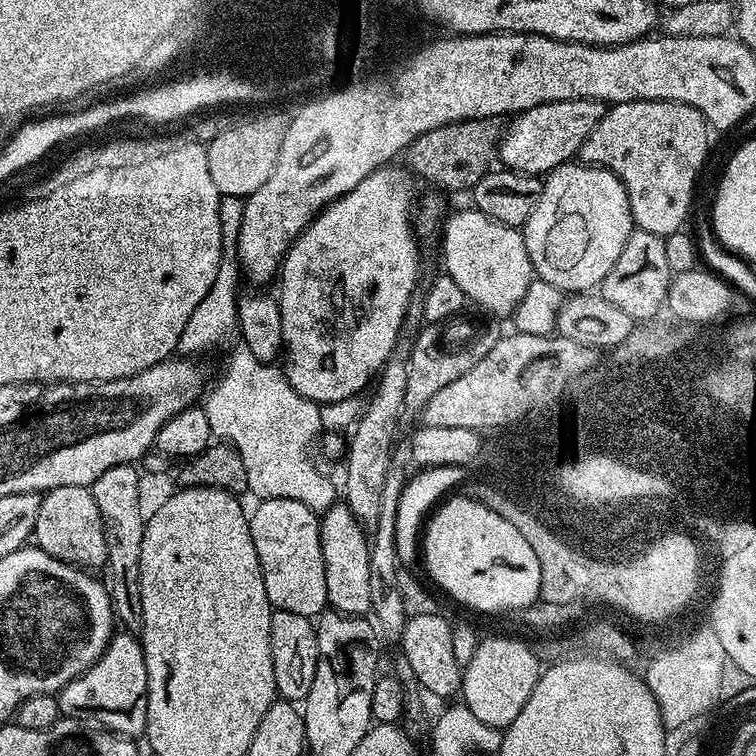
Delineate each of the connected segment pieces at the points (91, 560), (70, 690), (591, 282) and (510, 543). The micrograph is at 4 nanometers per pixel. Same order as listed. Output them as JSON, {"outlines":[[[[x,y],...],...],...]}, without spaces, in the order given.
{"outlines":[[[[58,486],[40,496],[38,518],[32,531],[35,547],[54,558],[85,570],[100,570],[107,562],[102,518],[89,487]]],[[[117,631],[106,651],[100,655],[99,660],[89,666],[78,679],[70,681],[58,693],[58,699],[61,713],[79,714],[85,721],[106,728],[109,732],[117,732],[120,736],[139,737],[139,732],[141,735],[148,727],[148,675],[146,674],[146,662],[141,641],[130,631]]],[[[583,162],[559,164],[543,177],[538,206],[522,229],[533,273],[564,294],[599,289],[633,230],[624,183],[608,168]]],[[[461,494],[445,499],[431,513],[422,532],[423,562],[446,595],[480,612],[519,610],[540,600],[538,554],[506,518]]]]}

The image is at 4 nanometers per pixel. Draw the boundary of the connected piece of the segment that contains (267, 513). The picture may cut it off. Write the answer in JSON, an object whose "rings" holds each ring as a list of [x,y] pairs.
{"rings":[[[290,498],[261,500],[256,506],[256,509],[251,509],[248,525],[254,538],[254,550],[258,550],[266,598],[273,609],[281,612],[319,617],[329,607],[326,566],[320,541],[320,516],[302,502]]]}

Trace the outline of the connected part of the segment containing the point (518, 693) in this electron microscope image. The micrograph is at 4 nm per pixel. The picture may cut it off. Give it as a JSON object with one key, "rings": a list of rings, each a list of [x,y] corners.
{"rings":[[[487,636],[480,641],[474,658],[463,665],[464,682],[462,685],[462,703],[470,708],[471,713],[488,726],[505,729],[522,714],[526,698],[540,681],[541,661],[536,659],[531,647],[512,636]]]}

